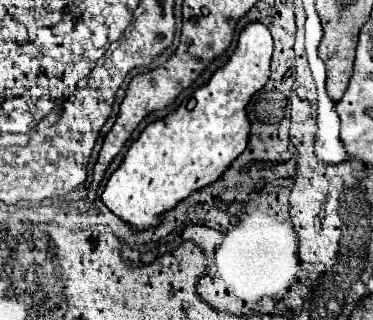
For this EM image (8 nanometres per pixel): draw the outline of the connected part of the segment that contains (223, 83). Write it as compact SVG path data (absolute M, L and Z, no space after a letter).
M251 22L249 26L245 26L229 62L223 68L219 68L205 86L195 90L193 94L195 108L187 110L187 106L181 104L181 108L177 108L173 114L165 116L163 120L157 120L155 124L149 124L139 134L139 138L129 146L121 166L111 174L101 194L103 204L123 222L127 222L133 230L143 232L149 228L157 228L161 224L161 216L173 210L191 192L217 182L223 176L223 172L231 166L231 162L247 148L249 142L247 104L251 96L259 92L269 80L271 52L273 52L273 38L269 28L265 28L261 22Z

